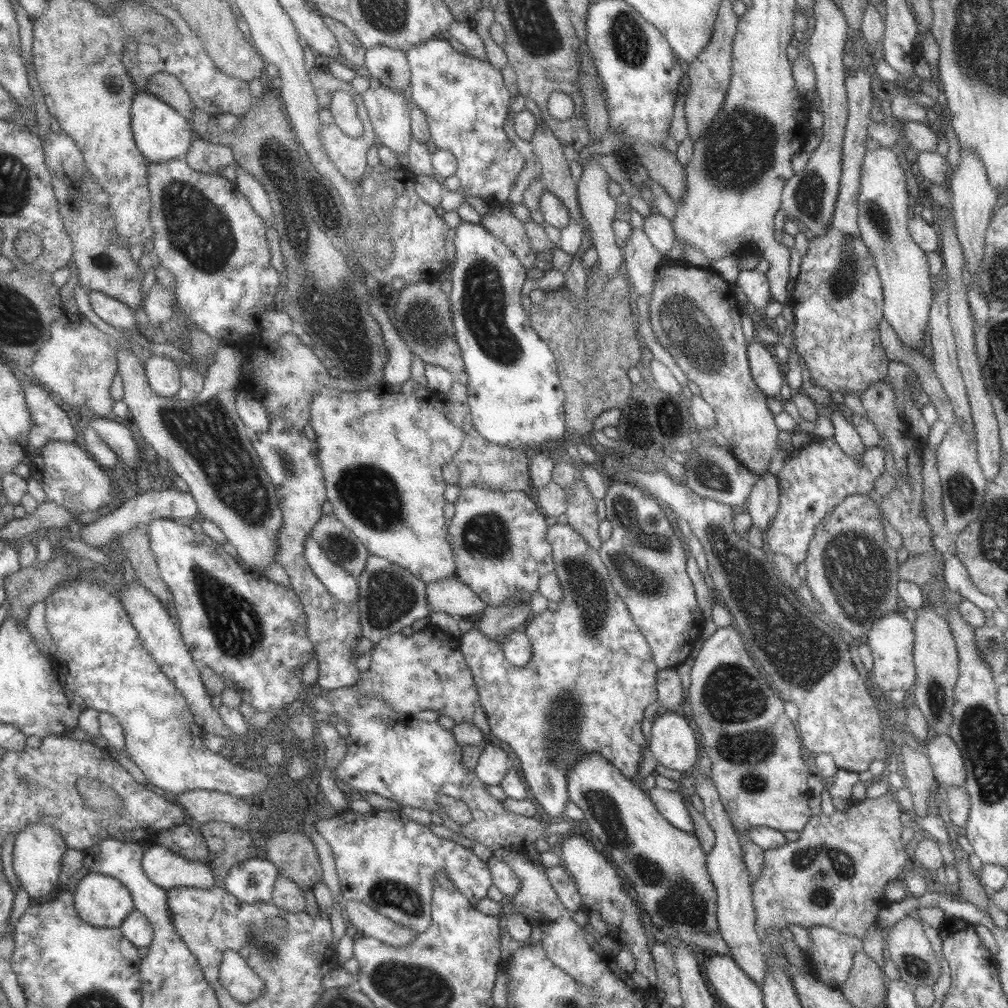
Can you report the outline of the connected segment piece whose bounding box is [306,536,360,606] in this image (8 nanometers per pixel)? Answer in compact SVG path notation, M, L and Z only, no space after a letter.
M313 536L307 539L306 558L315 574L339 602L347 606L358 604L360 579L335 562Z

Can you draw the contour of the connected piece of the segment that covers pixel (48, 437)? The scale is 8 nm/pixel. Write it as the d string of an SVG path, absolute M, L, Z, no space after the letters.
M32 378L25 389L27 407L35 420L30 434L30 457L51 441L81 441L81 432L71 424L66 407L47 388Z

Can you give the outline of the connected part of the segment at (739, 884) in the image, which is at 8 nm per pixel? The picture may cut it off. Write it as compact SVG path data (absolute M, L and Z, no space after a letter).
M710 774L695 775L695 793L703 805L705 821L715 832L714 847L706 854L706 872L716 892L716 914L718 932L731 952L730 957L739 965L749 979L759 986L765 977L766 964L760 933L755 923L755 910L751 900L750 875L742 860L742 850L737 836L731 827L729 816L725 813L716 787L710 780Z

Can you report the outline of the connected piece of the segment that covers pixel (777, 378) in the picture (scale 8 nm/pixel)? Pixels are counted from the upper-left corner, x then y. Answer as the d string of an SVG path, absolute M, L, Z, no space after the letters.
M753 340L746 346L746 355L751 379L757 385L757 389L767 398L778 398L784 375L779 372L778 361L772 349L765 347L758 340Z

